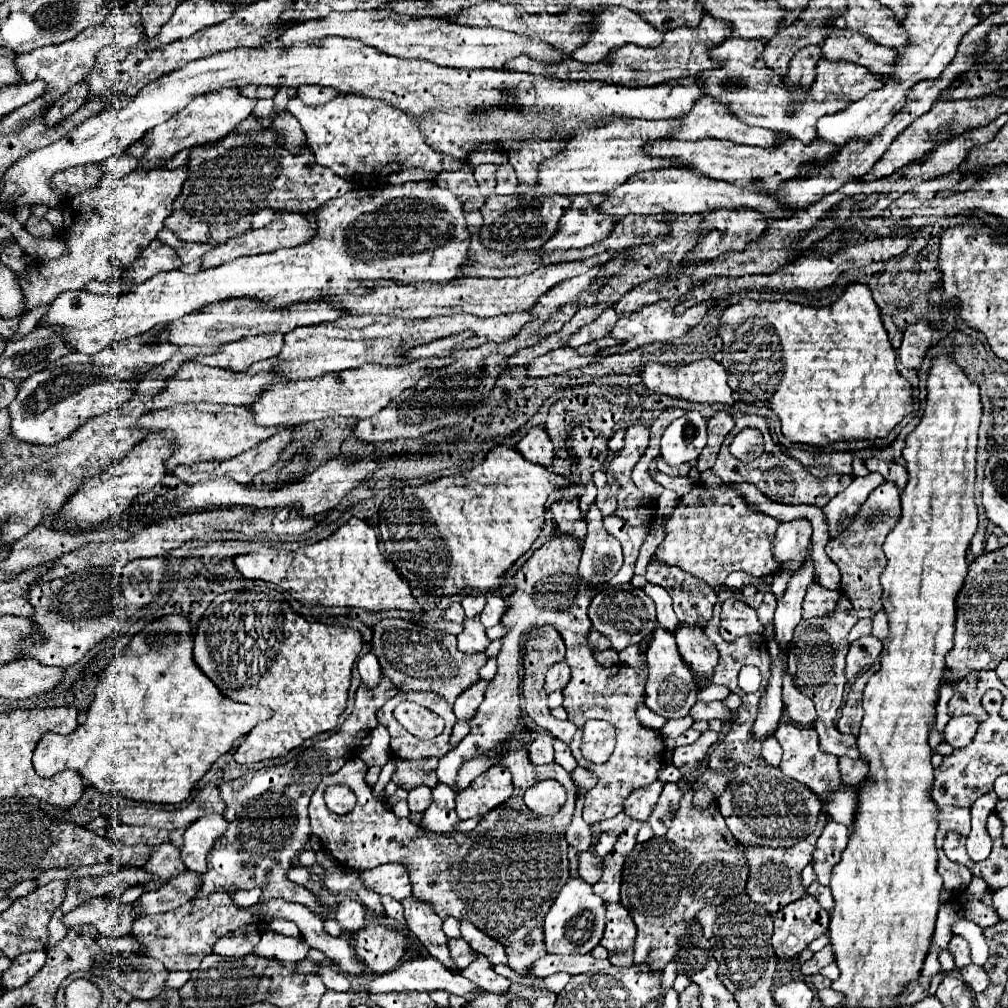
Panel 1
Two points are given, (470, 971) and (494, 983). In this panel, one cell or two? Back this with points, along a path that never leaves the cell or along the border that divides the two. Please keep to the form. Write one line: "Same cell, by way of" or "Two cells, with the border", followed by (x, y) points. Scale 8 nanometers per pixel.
Same cell, by way of (479, 969), (491, 987)

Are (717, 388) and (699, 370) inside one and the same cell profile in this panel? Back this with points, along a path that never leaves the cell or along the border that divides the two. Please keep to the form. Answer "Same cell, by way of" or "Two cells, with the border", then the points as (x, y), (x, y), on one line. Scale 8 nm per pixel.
Same cell, by way of (704, 383)

